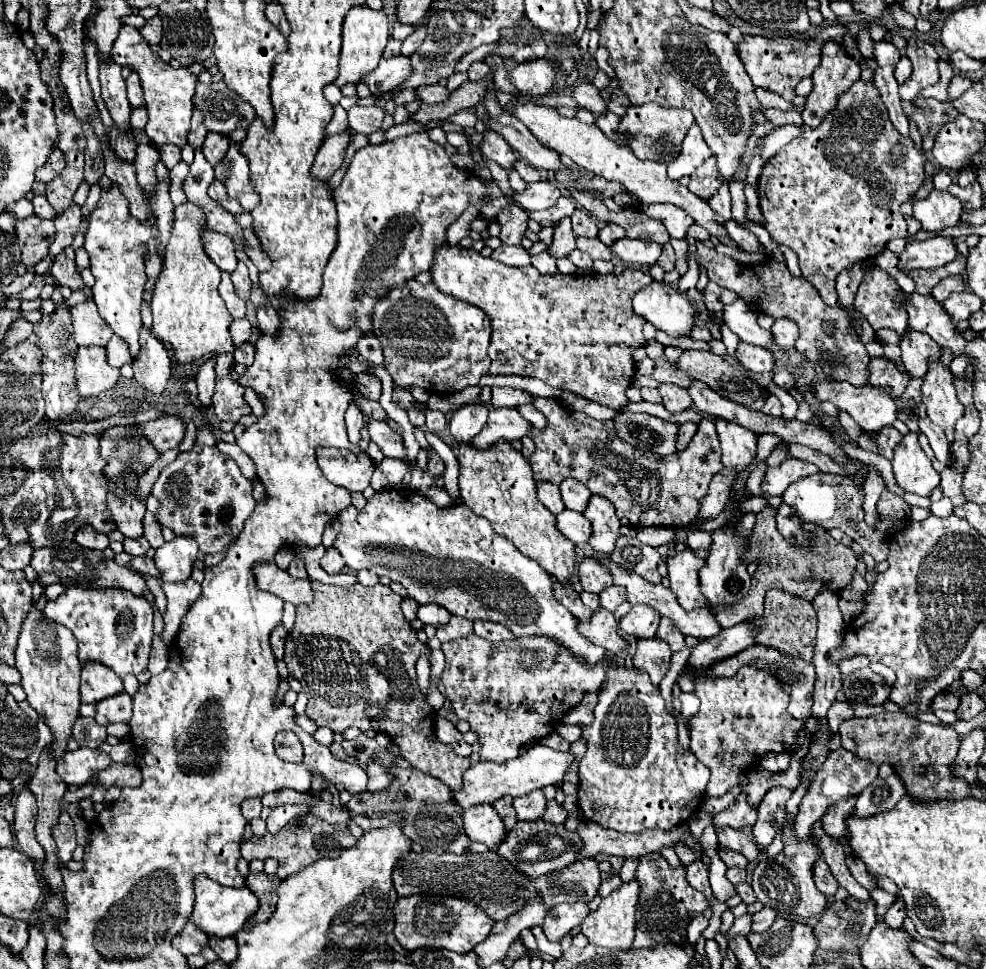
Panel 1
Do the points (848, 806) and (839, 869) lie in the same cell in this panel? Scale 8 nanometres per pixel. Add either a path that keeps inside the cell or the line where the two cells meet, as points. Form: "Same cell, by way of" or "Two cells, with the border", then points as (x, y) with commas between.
Two cells, with the border (821, 821), (822, 828), (824, 829), (824, 832), (827, 833), (828, 836), (836, 838), (836, 840), (842, 841)

